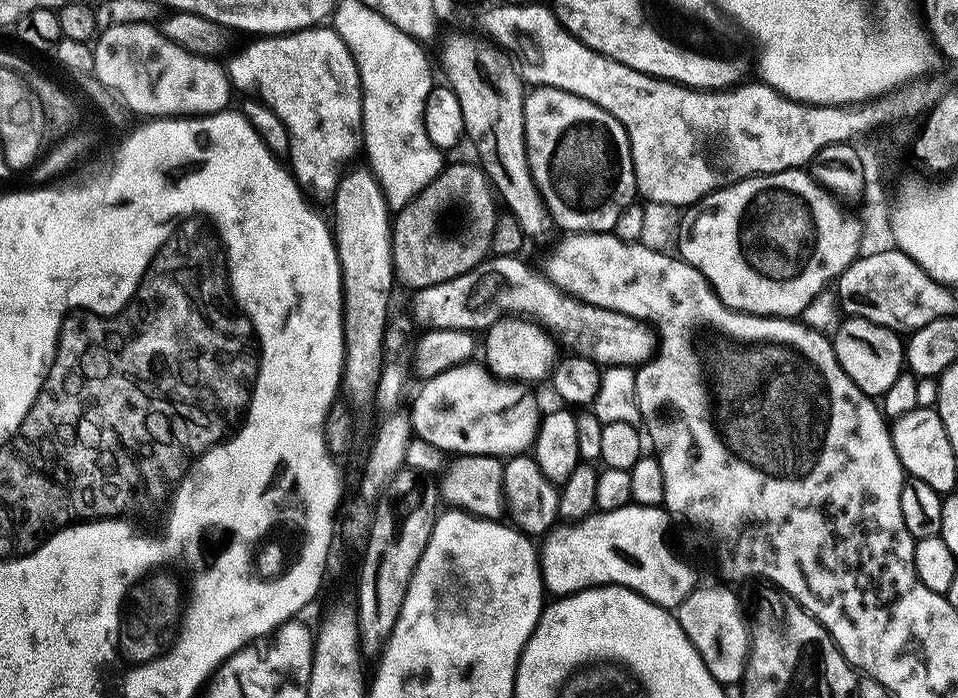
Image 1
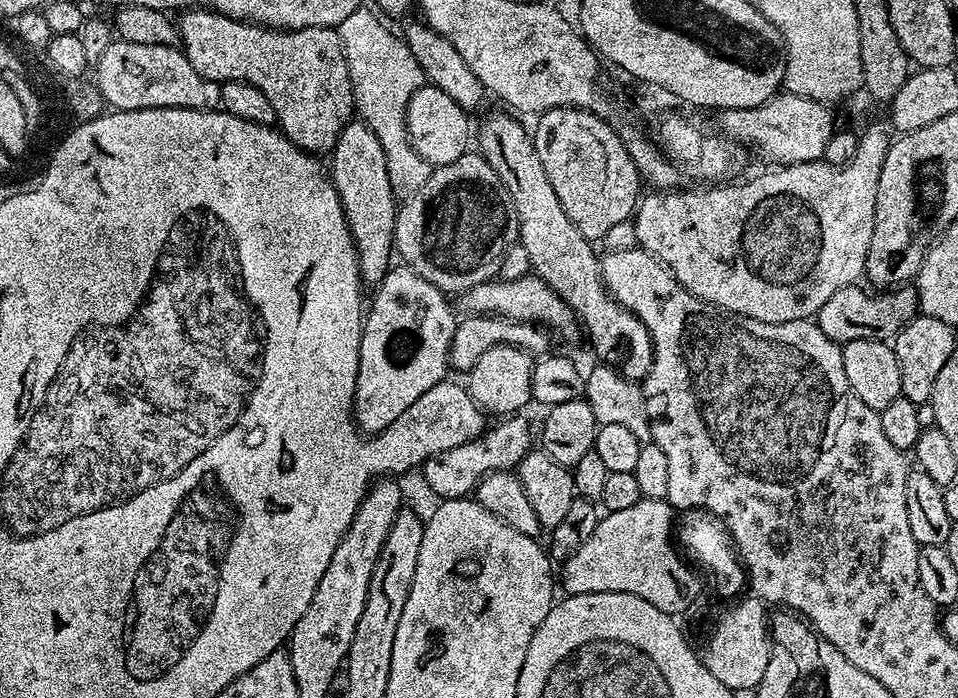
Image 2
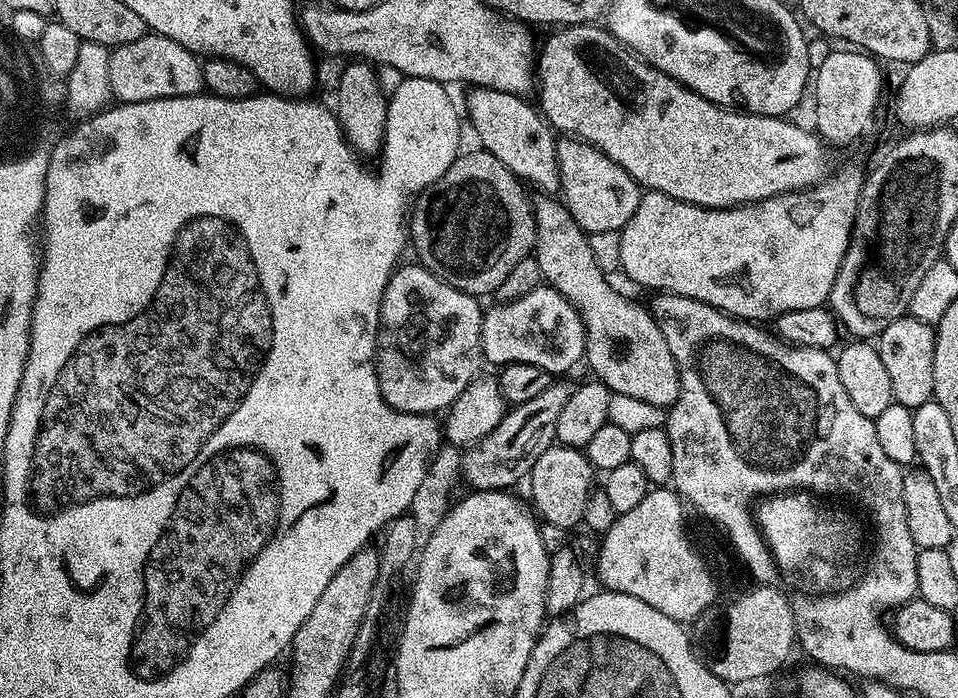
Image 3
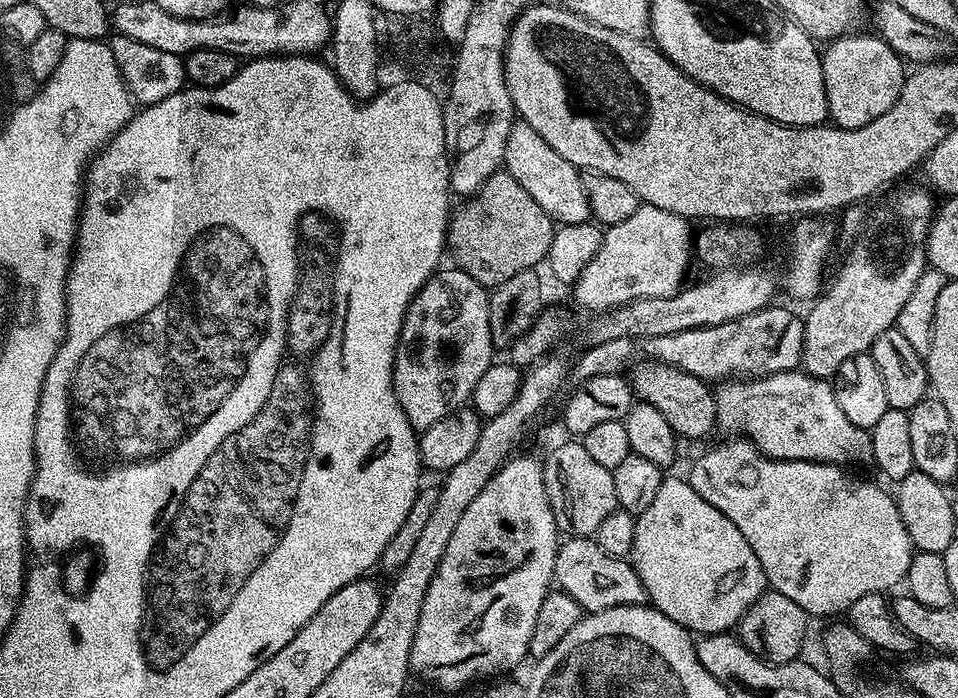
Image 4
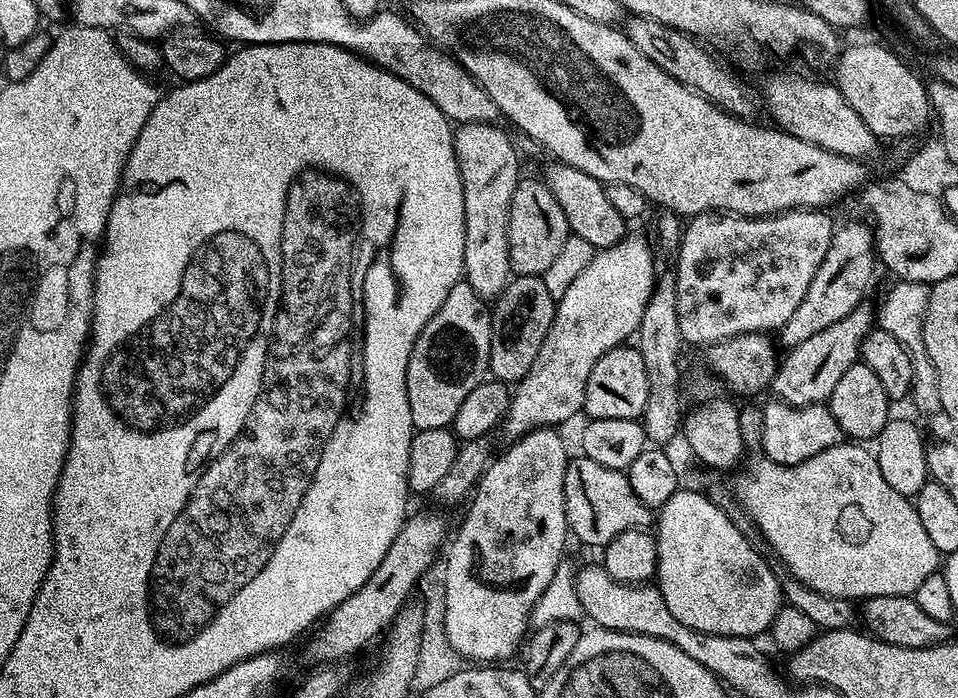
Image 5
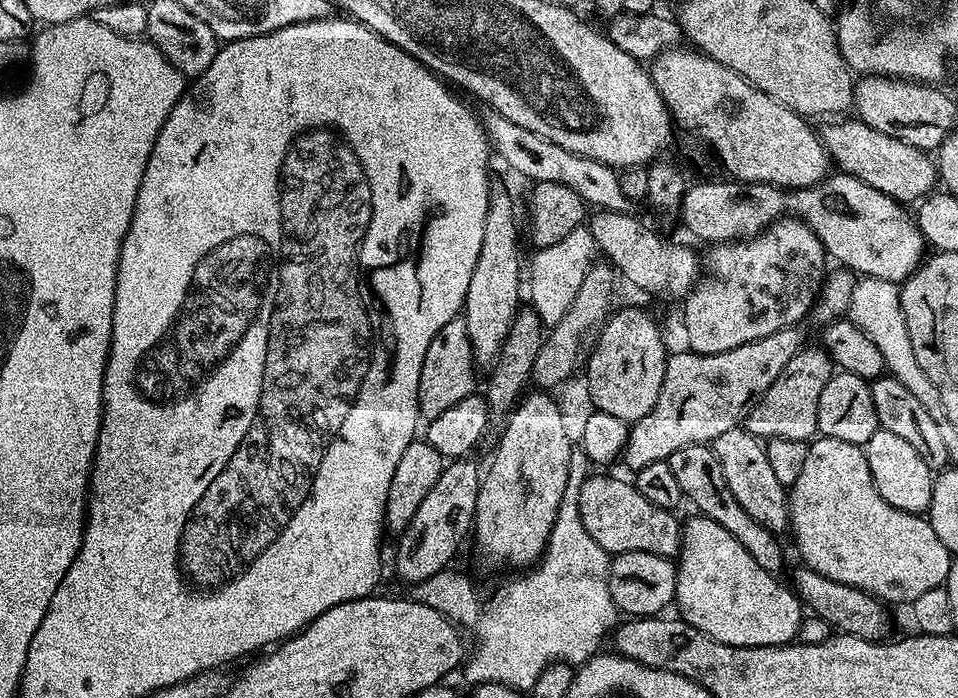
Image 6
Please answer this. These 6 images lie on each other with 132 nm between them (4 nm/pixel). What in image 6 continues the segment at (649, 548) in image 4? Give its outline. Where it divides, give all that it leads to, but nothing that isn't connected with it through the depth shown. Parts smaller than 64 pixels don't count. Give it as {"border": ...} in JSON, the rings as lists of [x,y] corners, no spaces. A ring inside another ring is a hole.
{"border":[[[699,514],[693,515],[689,524],[685,523],[680,538],[678,567],[676,569],[676,599],[674,608],[679,619],[697,628],[702,634],[713,636],[718,642],[735,648],[757,648],[758,646],[778,646],[791,644],[800,635],[802,602],[787,583],[779,584],[771,572],[762,570],[750,554],[742,547],[742,542],[734,538],[718,522]]]}

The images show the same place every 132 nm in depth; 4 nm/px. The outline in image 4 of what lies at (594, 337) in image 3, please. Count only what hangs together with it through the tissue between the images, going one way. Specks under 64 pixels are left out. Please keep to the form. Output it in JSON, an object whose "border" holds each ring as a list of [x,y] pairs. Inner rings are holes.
{"border":[[[646,359],[630,372],[630,383],[637,401],[654,406],[661,411],[662,418],[670,422],[677,437],[700,440],[717,427],[716,398],[713,389],[705,381],[682,369],[664,364],[662,361]]]}

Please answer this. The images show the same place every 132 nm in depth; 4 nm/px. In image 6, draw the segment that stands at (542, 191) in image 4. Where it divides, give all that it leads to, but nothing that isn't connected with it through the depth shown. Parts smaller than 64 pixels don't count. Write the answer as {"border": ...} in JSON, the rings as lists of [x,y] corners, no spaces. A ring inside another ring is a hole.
{"border":[[[603,210],[595,213],[596,217],[590,220],[592,237],[597,249],[601,253],[605,252],[607,263],[616,269],[621,277],[624,276],[636,288],[641,288],[644,292],[661,292],[664,296],[677,296],[683,298],[692,291],[696,281],[702,275],[702,260],[695,256],[684,244],[675,244],[672,240],[667,240],[664,236],[659,236],[652,228],[647,228],[638,217],[627,212],[605,212]]]}

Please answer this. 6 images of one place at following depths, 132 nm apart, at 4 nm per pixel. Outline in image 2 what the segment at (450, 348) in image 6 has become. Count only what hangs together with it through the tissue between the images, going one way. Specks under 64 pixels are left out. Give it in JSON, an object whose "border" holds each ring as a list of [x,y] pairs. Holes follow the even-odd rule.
{"border":[[[407,266],[389,267],[388,272],[384,276],[378,289],[376,298],[372,302],[372,309],[367,309],[366,315],[362,320],[362,327],[360,330],[360,361],[358,362],[358,374],[356,375],[356,398],[354,401],[354,419],[356,421],[357,429],[364,434],[375,434],[377,432],[384,432],[389,426],[400,417],[406,414],[406,410],[410,410],[410,406],[414,406],[414,402],[418,402],[418,398],[429,395],[444,380],[444,375],[450,372],[450,365],[448,363],[448,355],[450,354],[450,346],[452,339],[456,333],[456,325],[458,323],[458,316],[452,313],[452,308],[448,305],[449,297],[440,289],[436,288],[430,282],[426,282],[426,278],[422,278],[414,269]]]}

